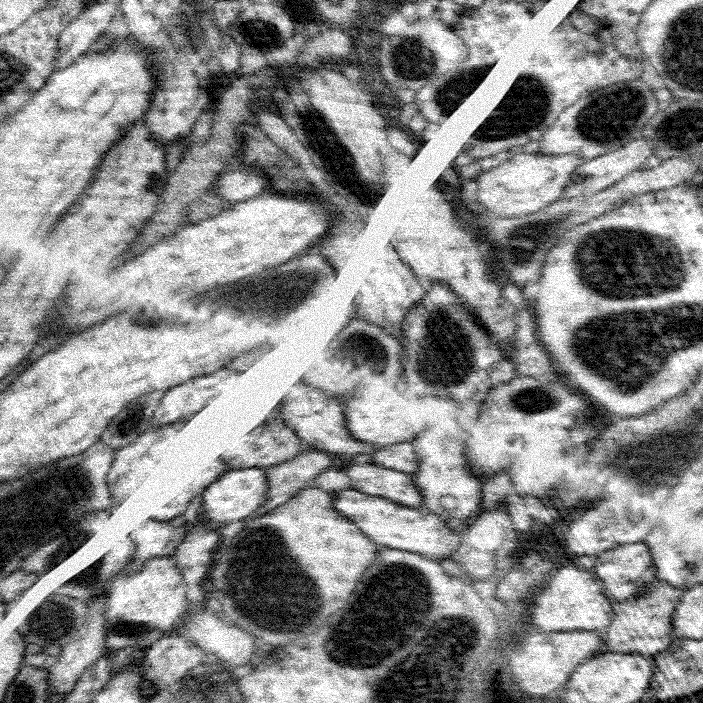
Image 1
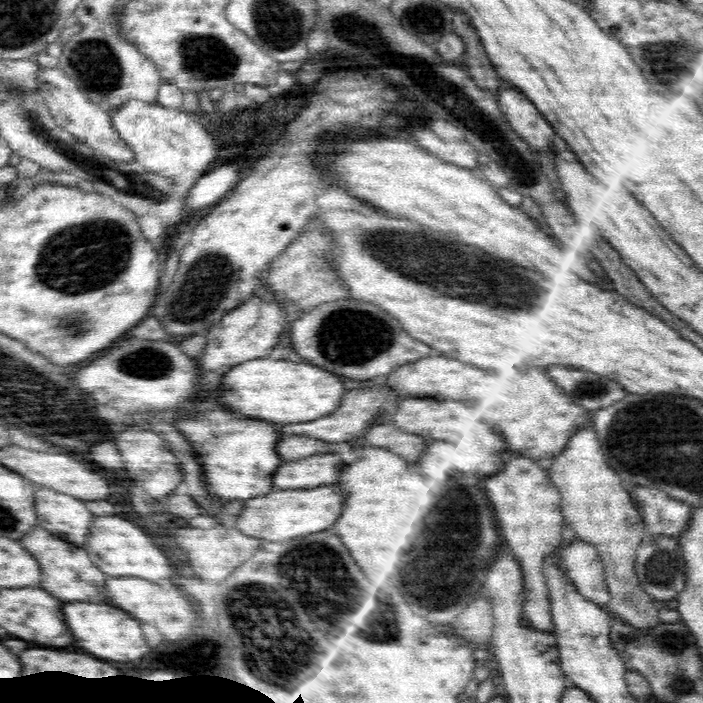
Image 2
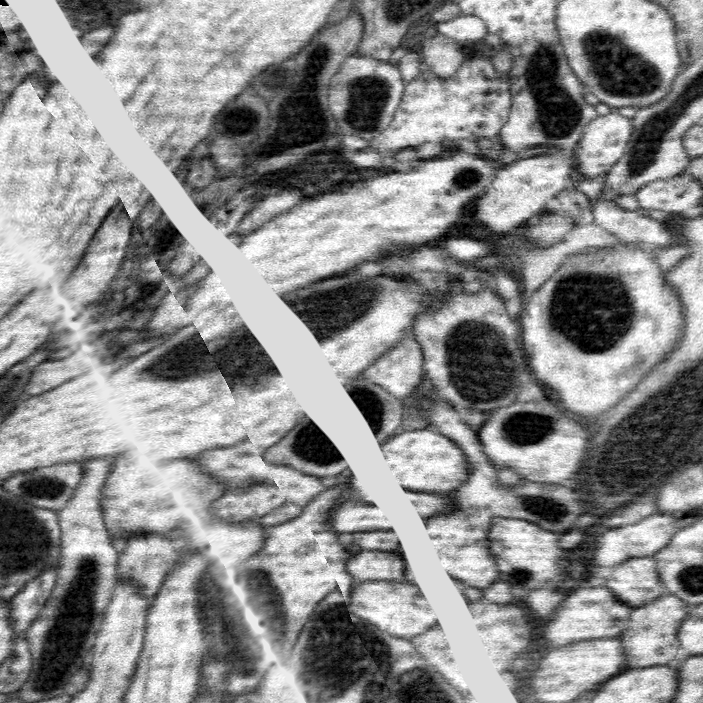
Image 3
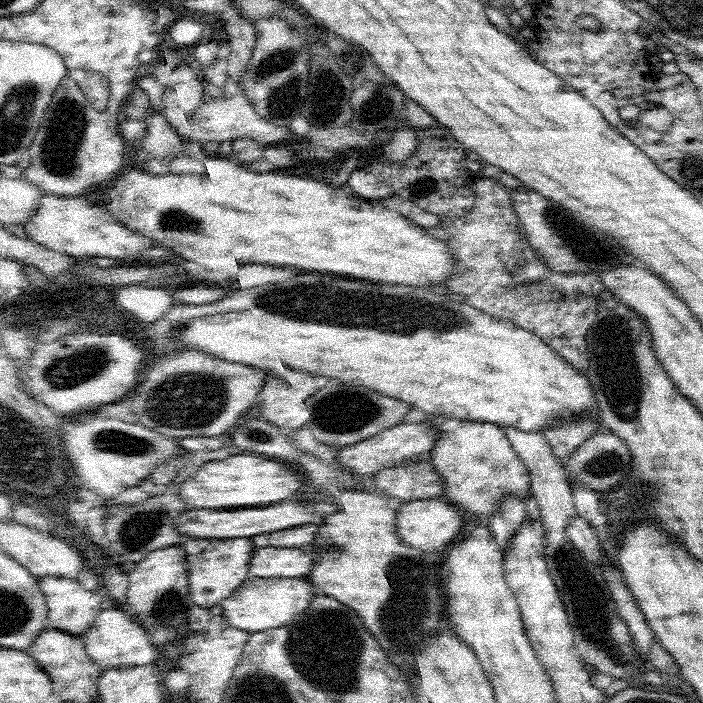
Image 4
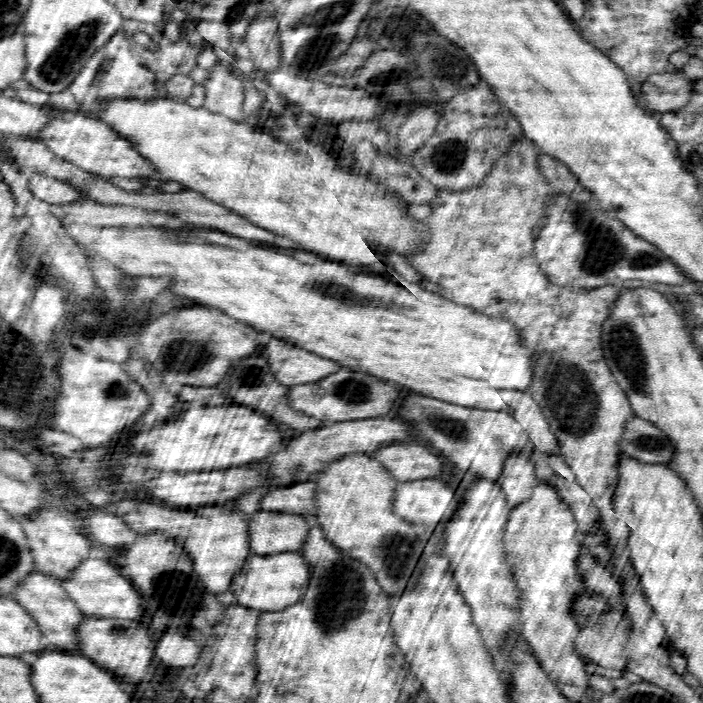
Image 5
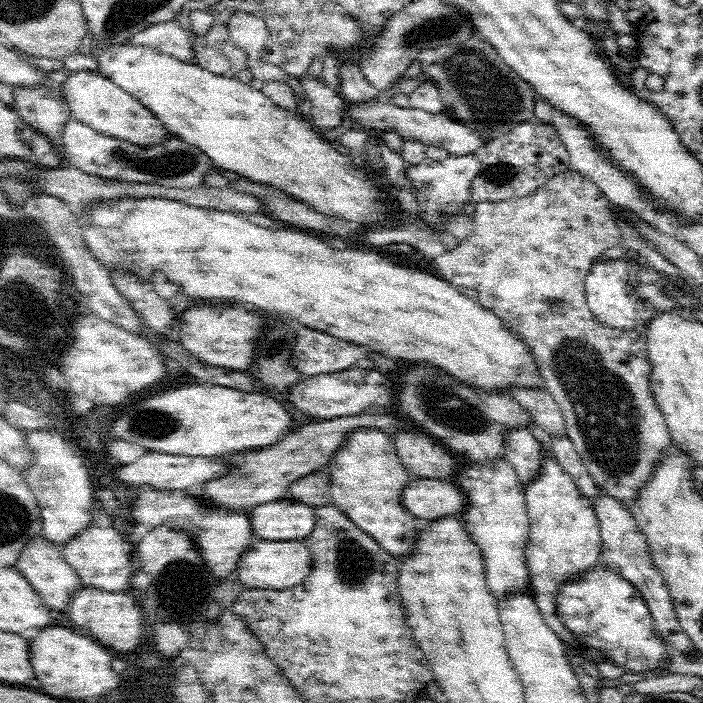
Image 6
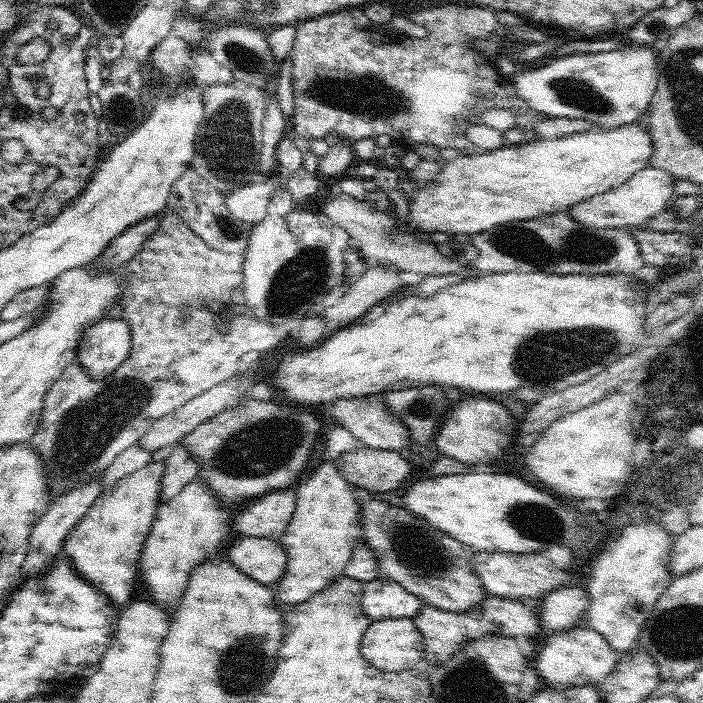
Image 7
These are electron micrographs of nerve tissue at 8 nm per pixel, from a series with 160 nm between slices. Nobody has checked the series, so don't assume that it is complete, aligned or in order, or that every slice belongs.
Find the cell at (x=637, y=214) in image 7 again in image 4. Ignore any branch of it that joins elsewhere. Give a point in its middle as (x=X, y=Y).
(x=73, y=228)

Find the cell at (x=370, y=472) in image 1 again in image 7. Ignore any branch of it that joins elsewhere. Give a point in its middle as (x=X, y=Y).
(x=383, y=598)

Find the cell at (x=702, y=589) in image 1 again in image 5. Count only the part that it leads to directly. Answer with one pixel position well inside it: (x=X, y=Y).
(x=5, y=627)

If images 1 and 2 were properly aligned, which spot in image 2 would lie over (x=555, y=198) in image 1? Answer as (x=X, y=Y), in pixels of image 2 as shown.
(x=152, y=162)

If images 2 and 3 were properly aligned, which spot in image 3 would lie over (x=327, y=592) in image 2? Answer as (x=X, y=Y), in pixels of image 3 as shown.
(x=340, y=655)

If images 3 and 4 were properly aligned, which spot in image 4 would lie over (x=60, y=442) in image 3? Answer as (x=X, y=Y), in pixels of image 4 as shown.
(x=561, y=414)

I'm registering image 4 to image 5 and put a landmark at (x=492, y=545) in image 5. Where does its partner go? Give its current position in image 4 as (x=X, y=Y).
(x=487, y=569)

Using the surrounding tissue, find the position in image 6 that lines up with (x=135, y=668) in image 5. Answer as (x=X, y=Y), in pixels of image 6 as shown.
(x=137, y=642)

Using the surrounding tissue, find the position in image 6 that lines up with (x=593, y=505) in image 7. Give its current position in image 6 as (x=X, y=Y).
(x=80, y=399)

